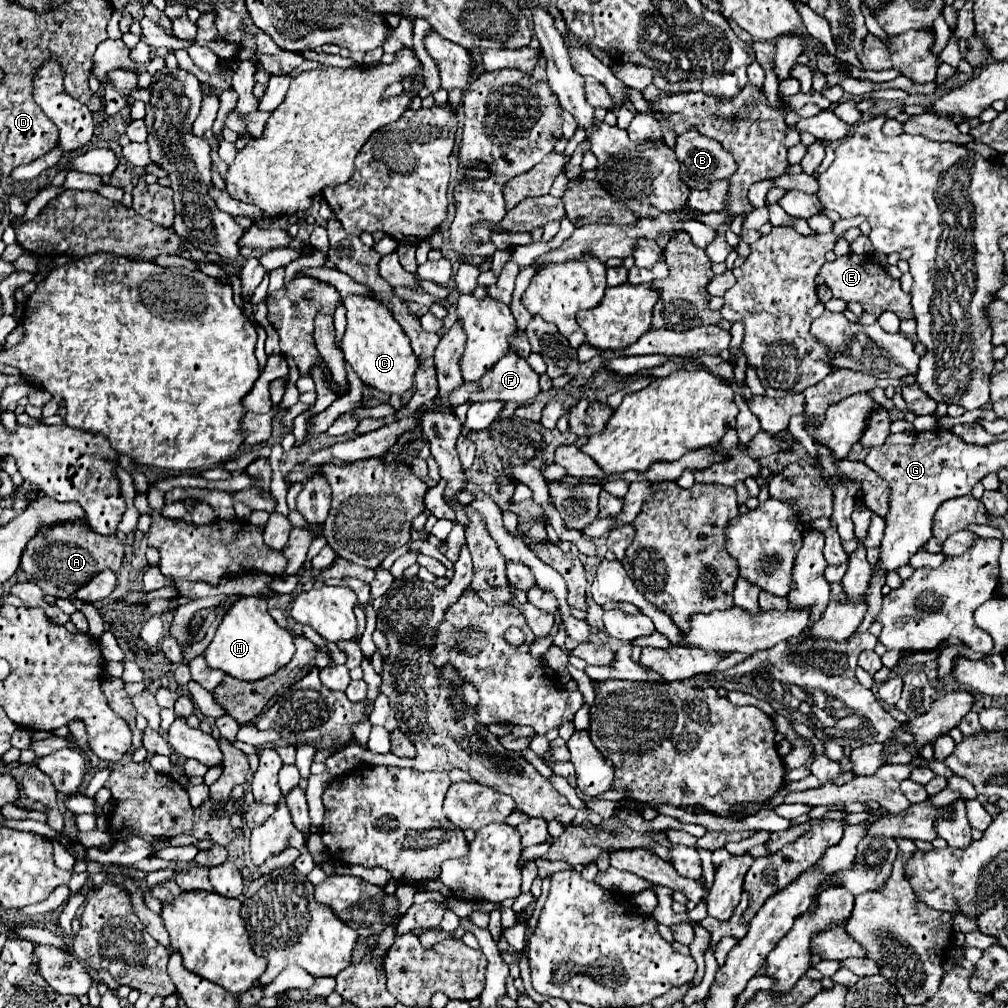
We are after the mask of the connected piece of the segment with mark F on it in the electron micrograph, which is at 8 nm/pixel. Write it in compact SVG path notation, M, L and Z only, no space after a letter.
M508 353L504 355L492 369L490 373L486 373L482 379L474 381L474 383L464 383L462 387L458 387L456 391L452 391L448 395L448 403L452 407L458 407L460 403L464 401L490 401L490 399L496 399L496 401L516 401L516 403L528 403L532 401L538 393L540 393L540 383L538 383L538 373L526 363L524 357L516 355L516 353Z

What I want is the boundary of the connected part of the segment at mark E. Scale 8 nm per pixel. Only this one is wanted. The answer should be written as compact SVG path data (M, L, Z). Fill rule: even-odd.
M848 253L844 257L838 257L832 263L824 263L820 269L820 277L824 279L826 287L832 291L832 295L836 299L842 299L846 303L856 301L862 303L862 307L872 313L872 315L880 315L884 311L894 311L900 319L912 319L912 305L910 305L910 293L904 293L900 287L898 279L890 279L886 275L886 271L876 265L876 257L874 255L856 255L856 253Z

